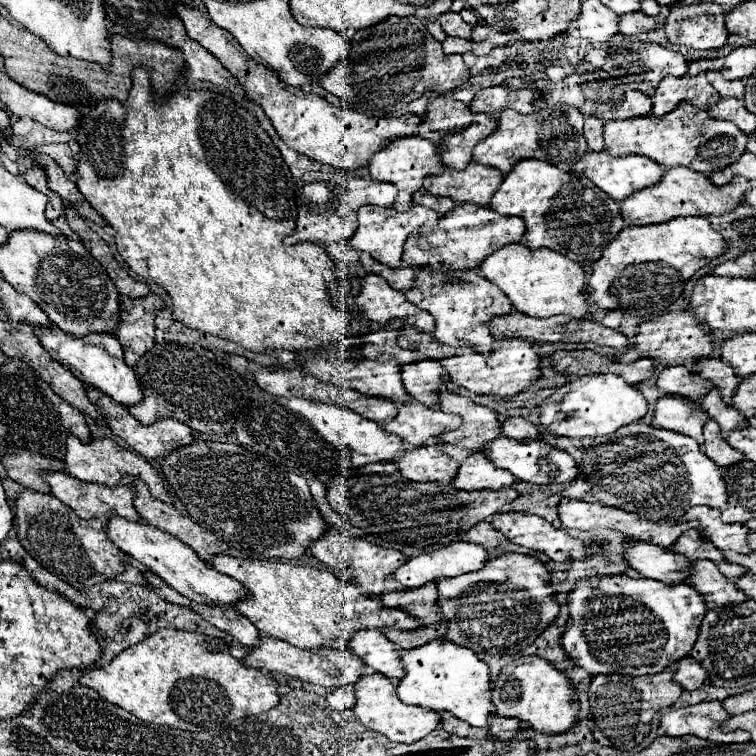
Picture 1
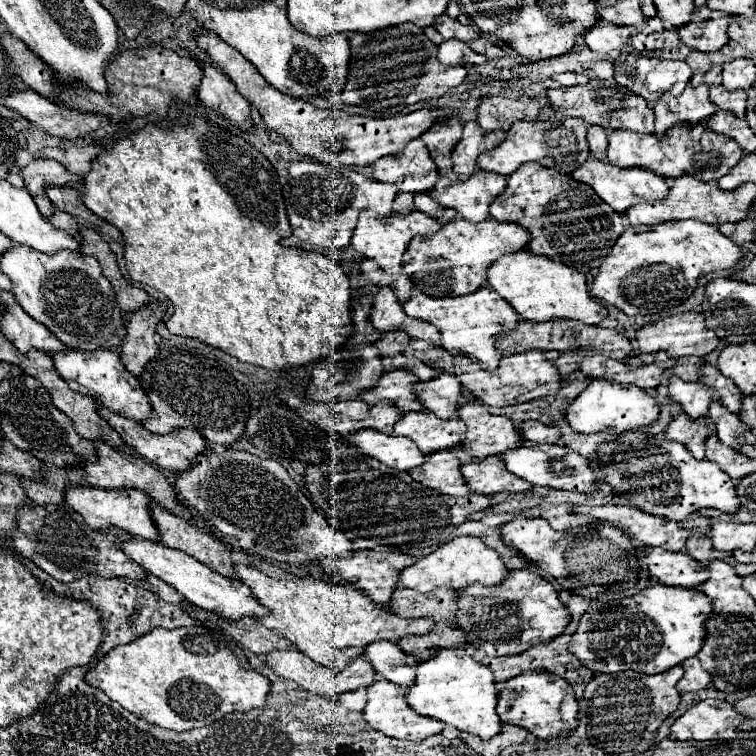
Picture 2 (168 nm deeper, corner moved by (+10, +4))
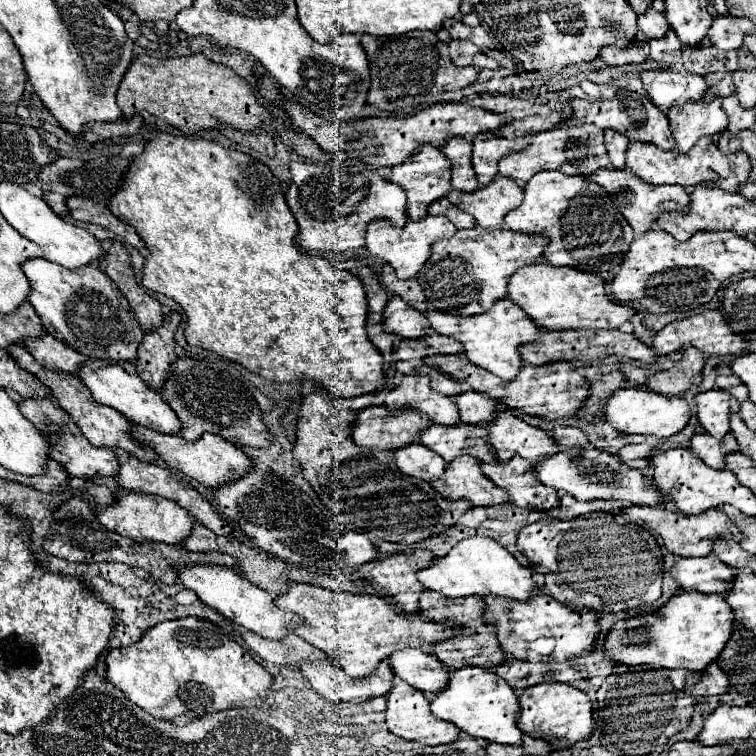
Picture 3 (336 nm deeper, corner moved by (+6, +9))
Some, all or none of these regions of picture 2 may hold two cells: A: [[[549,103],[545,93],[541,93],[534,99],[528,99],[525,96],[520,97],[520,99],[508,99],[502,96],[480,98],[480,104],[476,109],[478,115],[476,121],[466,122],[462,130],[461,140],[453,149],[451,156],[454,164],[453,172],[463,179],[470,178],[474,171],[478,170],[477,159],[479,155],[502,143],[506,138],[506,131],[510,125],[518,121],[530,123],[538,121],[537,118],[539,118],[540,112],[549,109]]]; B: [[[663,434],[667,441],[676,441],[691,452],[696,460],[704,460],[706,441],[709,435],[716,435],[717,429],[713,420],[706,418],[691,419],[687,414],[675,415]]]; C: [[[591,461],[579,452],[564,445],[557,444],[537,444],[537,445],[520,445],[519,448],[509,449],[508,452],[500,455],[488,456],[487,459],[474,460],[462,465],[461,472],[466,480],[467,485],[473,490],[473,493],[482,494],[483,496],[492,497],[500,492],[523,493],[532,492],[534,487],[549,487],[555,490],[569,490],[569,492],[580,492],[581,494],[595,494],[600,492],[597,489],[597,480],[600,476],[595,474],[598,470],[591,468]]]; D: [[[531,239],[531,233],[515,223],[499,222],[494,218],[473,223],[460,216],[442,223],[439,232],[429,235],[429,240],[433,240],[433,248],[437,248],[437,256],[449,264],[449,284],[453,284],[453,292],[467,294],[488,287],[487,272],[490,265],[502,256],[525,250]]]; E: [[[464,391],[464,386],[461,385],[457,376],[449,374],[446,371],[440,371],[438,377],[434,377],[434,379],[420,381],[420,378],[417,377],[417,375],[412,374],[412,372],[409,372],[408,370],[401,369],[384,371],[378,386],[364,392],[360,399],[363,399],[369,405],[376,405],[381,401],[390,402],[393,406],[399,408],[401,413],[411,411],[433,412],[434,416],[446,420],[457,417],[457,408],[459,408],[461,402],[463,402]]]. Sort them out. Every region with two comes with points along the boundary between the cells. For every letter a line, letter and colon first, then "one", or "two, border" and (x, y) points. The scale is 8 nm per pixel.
A: two, border (476, 121), (487, 132), (494, 130), (505, 131)
B: one
C: two, border (500, 455), (505, 466), (510, 471), (526, 479), (534, 486)
D: one
E: two, border (419, 380), (413, 386), (414, 394), (426, 410)

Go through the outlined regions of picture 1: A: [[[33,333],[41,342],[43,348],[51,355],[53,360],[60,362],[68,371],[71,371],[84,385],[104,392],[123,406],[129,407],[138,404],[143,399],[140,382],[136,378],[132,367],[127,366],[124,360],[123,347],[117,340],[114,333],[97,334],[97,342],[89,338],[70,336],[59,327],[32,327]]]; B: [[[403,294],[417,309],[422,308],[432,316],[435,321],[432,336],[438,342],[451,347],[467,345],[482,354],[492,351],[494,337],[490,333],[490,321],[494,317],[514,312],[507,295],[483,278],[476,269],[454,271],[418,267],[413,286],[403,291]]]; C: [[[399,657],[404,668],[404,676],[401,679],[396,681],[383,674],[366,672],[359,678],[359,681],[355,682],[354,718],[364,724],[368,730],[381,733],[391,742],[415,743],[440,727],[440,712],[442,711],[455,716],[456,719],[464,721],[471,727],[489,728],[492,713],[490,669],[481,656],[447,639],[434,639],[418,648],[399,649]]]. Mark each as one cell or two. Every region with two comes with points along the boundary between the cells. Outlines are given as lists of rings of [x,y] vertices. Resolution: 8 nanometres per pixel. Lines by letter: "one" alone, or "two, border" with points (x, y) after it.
A: one
B: one
C: two, border (396, 681), (395, 693), (402, 701), (439, 712)

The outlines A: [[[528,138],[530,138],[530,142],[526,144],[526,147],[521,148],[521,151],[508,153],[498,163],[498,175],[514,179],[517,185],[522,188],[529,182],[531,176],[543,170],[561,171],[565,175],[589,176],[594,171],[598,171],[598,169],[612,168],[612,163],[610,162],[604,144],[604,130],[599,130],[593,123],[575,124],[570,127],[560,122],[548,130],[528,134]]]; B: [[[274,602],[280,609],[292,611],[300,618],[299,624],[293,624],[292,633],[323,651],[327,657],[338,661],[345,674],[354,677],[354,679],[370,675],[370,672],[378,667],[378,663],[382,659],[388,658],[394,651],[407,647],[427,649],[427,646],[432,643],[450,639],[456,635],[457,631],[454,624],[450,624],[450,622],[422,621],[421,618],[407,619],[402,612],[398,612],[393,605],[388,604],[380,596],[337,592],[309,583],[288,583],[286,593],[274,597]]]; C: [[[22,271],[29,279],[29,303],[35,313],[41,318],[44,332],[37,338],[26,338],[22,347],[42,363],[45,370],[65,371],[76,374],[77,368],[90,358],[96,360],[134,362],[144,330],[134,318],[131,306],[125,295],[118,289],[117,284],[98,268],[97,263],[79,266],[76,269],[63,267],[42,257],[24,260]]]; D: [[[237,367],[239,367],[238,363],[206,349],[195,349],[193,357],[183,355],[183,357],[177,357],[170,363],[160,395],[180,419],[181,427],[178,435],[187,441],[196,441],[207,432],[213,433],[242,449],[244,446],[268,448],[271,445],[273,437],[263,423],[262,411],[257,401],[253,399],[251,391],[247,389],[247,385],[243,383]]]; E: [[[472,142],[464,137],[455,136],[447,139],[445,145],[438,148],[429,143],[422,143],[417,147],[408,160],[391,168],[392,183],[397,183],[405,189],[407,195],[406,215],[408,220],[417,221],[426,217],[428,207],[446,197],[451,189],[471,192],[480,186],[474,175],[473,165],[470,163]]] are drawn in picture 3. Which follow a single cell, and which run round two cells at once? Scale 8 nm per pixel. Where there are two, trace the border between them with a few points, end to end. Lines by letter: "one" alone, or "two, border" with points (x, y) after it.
A: one
B: one
C: two, border (44, 331), (50, 332), (56, 338), (88, 358)
D: one
E: two, border (440, 148), (440, 152), (450, 163), (450, 185), (453, 188)

